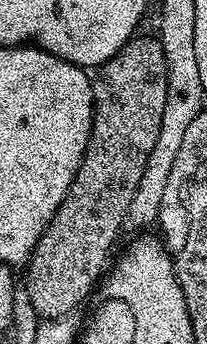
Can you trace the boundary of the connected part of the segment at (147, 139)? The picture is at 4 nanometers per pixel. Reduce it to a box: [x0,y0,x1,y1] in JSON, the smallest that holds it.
[24,36,166,320]

